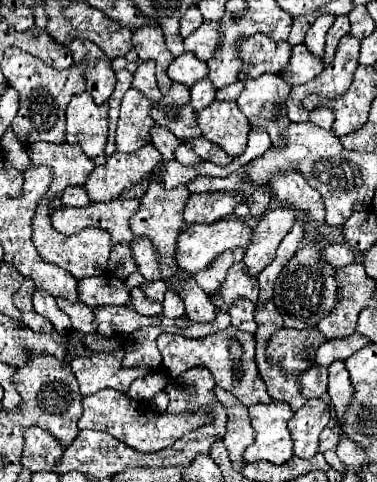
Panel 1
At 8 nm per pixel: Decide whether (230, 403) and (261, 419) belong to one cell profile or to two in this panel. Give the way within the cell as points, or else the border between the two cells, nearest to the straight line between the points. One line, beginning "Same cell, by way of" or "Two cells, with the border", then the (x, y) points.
Two cells, with the border (245, 463), (243, 459), (244, 450), (250, 444), (253, 444), (255, 440), (255, 430), (249, 417), (248, 407)

